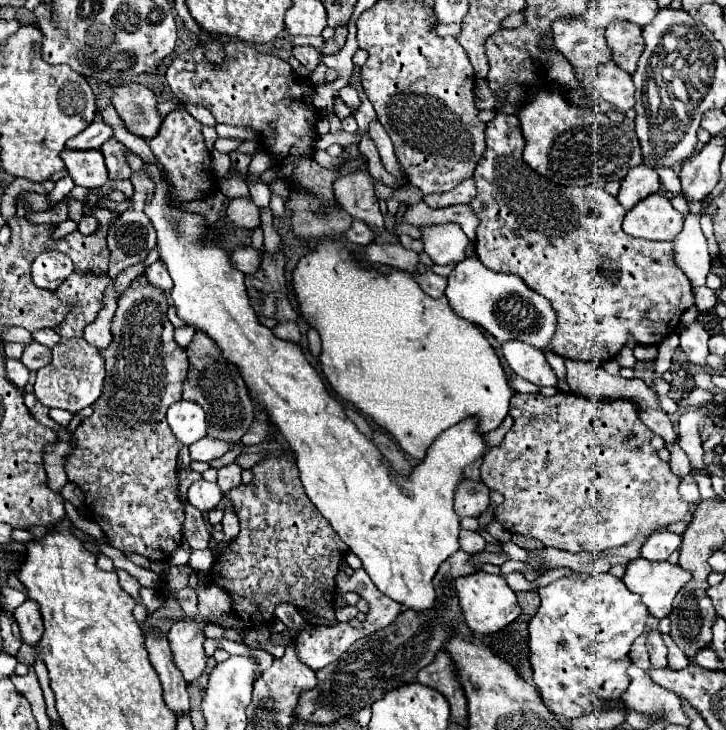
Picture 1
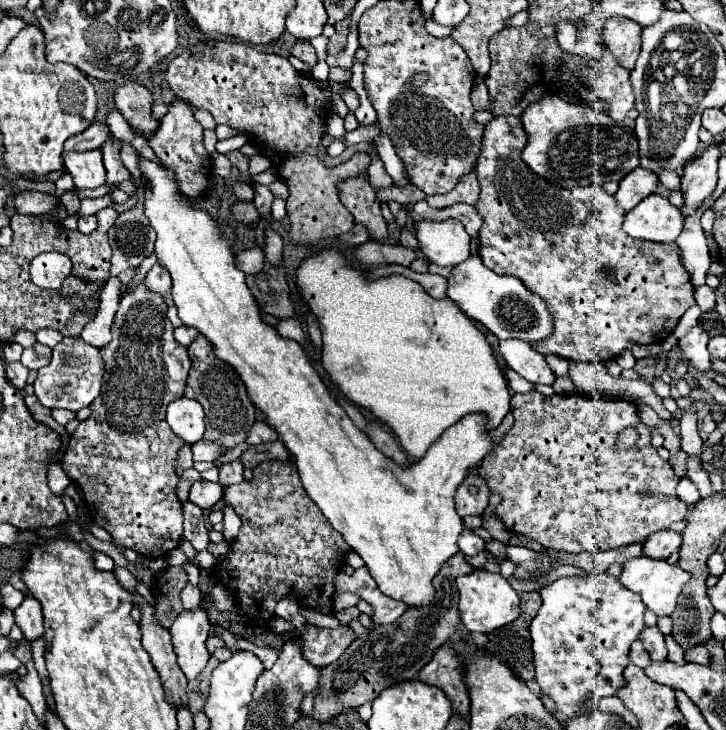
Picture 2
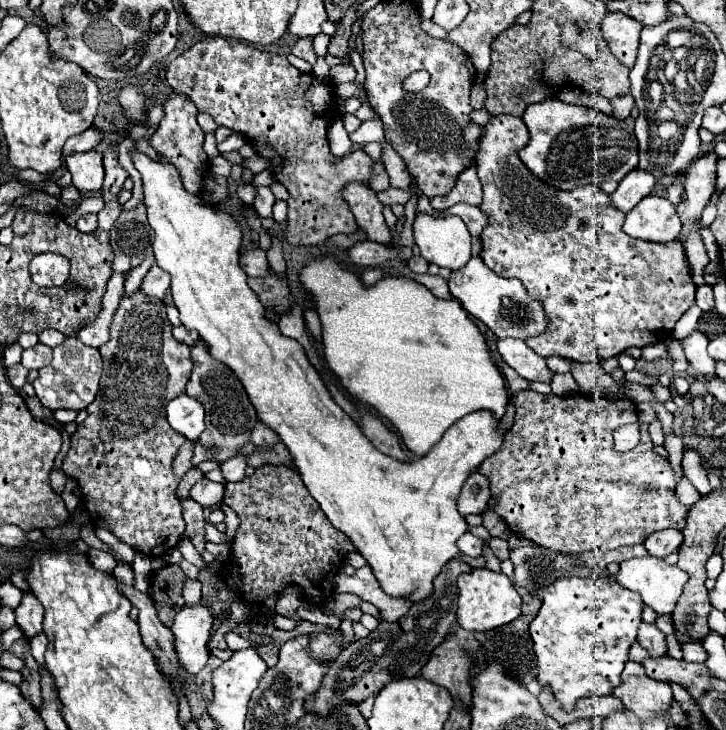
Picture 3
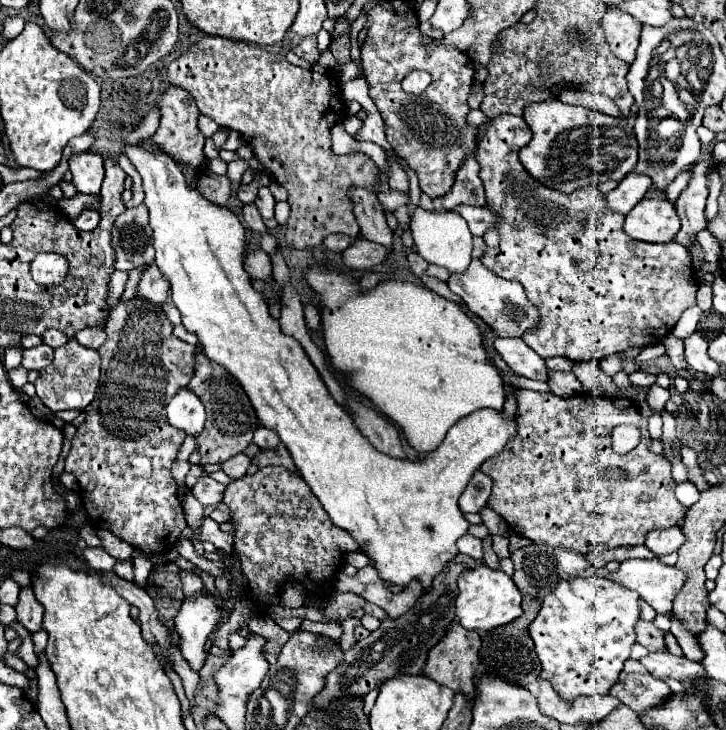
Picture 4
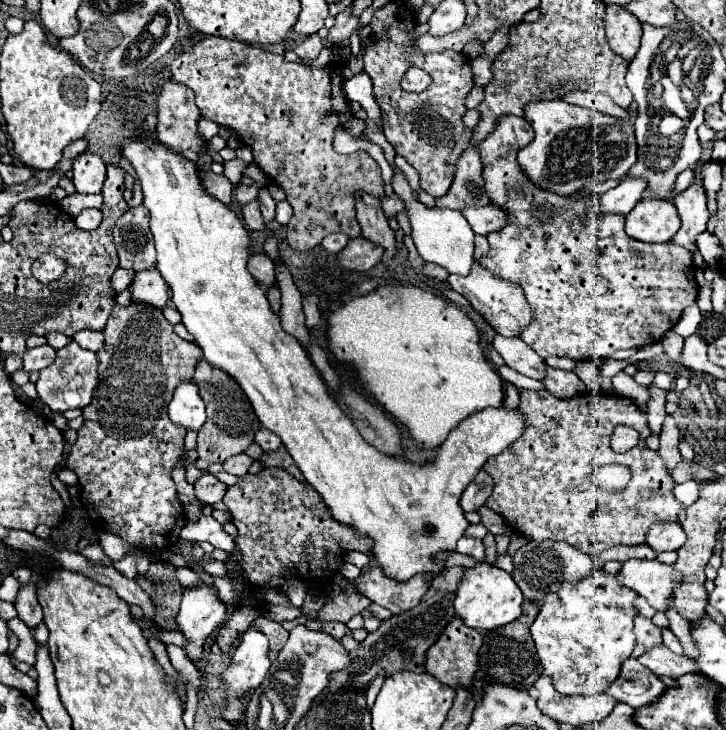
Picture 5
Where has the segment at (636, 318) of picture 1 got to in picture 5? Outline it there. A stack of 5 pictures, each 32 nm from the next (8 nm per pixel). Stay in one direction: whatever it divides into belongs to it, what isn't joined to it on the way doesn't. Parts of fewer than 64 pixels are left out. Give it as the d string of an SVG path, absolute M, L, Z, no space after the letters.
M500 116L496 120L496 126L492 130L492 136L484 138L480 142L480 160L482 160L482 178L484 178L484 188L486 188L486 194L490 198L490 204L502 208L506 212L506 220L508 224L498 230L498 232L490 232L486 238L488 238L488 244L490 244L490 250L486 256L480 258L480 264L490 270L492 274L504 278L504 280L512 280L514 284L520 284L524 288L524 296L530 300L532 304L532 310L536 312L536 320L532 320L532 324L522 332L522 340L532 346L534 352L538 352L544 360L548 356L566 356L566 358L572 358L572 360L598 360L598 358L606 358L606 356L612 356L616 350L626 350L626 348L642 348L646 344L656 344L660 342L660 336L664 336L668 330L674 328L674 324L678 322L680 314L684 312L684 308L688 308L690 304L696 302L696 294L698 294L698 284L696 284L696 278L694 278L694 262L692 262L692 252L688 252L686 248L682 246L676 246L672 242L668 244L644 244L640 240L632 240L628 234L624 234L624 216L620 214L606 214L602 212L602 206L600 206L600 194L598 192L576 192L572 196L560 196L560 194L554 194L554 192L546 192L544 188L536 188L536 184L530 182L528 176L524 176L522 168L518 166L518 160L516 160L516 154L530 144L534 132L530 128L530 124L524 120L524 118L518 118L518 116Z

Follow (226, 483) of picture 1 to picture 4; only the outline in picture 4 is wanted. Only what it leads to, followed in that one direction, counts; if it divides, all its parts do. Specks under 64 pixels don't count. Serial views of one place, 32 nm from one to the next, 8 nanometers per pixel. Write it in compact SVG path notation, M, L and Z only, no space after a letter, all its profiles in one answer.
M236 454L236 456L232 456L230 460L226 460L226 462L222 464L222 470L224 470L224 474L230 476L232 480L238 480L238 478L246 476L248 466L250 466L250 458L248 458L246 454Z

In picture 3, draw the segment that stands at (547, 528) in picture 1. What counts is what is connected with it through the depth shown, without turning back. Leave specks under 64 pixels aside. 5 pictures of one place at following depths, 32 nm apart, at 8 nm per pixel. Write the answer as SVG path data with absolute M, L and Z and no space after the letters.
M526 390L514 394L512 404L516 408L514 426L504 436L500 450L482 462L478 472L490 480L490 490L498 498L494 512L514 534L556 552L604 552L620 546L644 544L650 532L666 530L686 518L688 508L674 494L674 470L668 460L654 452L646 424L640 424L642 436L634 450L616 452L612 448L614 430L638 422L634 402L592 398L584 394L544 396L534 390Z

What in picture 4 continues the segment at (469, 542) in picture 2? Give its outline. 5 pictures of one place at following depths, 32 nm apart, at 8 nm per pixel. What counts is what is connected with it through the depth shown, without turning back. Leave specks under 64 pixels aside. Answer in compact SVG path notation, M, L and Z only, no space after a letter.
M464 534L458 540L458 550L460 550L460 554L468 554L478 560L478 558L482 558L482 540L474 538L472 534Z

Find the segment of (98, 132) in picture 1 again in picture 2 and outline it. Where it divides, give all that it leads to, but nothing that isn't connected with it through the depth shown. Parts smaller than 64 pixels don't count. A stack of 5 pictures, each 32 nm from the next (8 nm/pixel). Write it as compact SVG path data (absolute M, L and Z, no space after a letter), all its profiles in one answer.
M92 122L88 130L72 136L64 144L64 150L94 150L94 148L100 148L108 138L110 138L110 128L106 124Z

